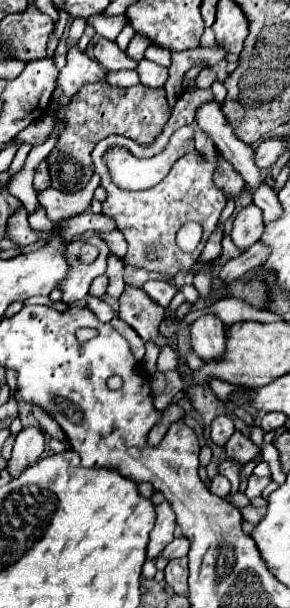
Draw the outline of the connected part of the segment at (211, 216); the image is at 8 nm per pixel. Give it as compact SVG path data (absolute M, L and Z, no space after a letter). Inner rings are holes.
M194 89L194 91L182 93L182 97L178 97L178 101L174 105L174 111L172 111L168 123L164 125L164 129L158 135L156 143L150 145L150 147L142 147L142 145L138 145L132 139L126 139L122 135L110 135L110 137L102 139L96 145L96 149L92 151L96 173L102 177L102 187L108 191L108 199L102 203L102 213L108 215L116 223L116 229L122 231L126 241L128 241L128 251L122 257L122 261L126 265L134 265L134 267L142 267L146 271L162 273L168 281L172 281L180 271L186 273L196 263L198 255L202 253L202 249L204 249L204 245L206 245L206 241L210 237L210 233L216 229L218 217L220 217L220 213L222 213L222 209L224 209L224 205L228 201L224 191L220 191L212 181L216 159L218 159L216 145L212 143L212 139L196 123L196 109L200 105L204 105L204 103L210 103L210 101L214 101L214 95L212 95L210 89ZM182 125L190 125L196 131L196 135L194 135L194 151L190 151L188 155L178 159L174 163L172 171L158 185L154 185L148 191L124 191L124 189L116 187L112 183L110 171L108 171L108 167L104 163L104 155L106 155L108 149L124 147L134 157L142 157L142 159L144 157L154 157L156 153L160 153L166 147L170 135ZM186 221L196 221L196 223L200 223L204 227L202 241L192 253L184 253L176 245L176 233ZM162 243L170 243L170 245L162 245Z

